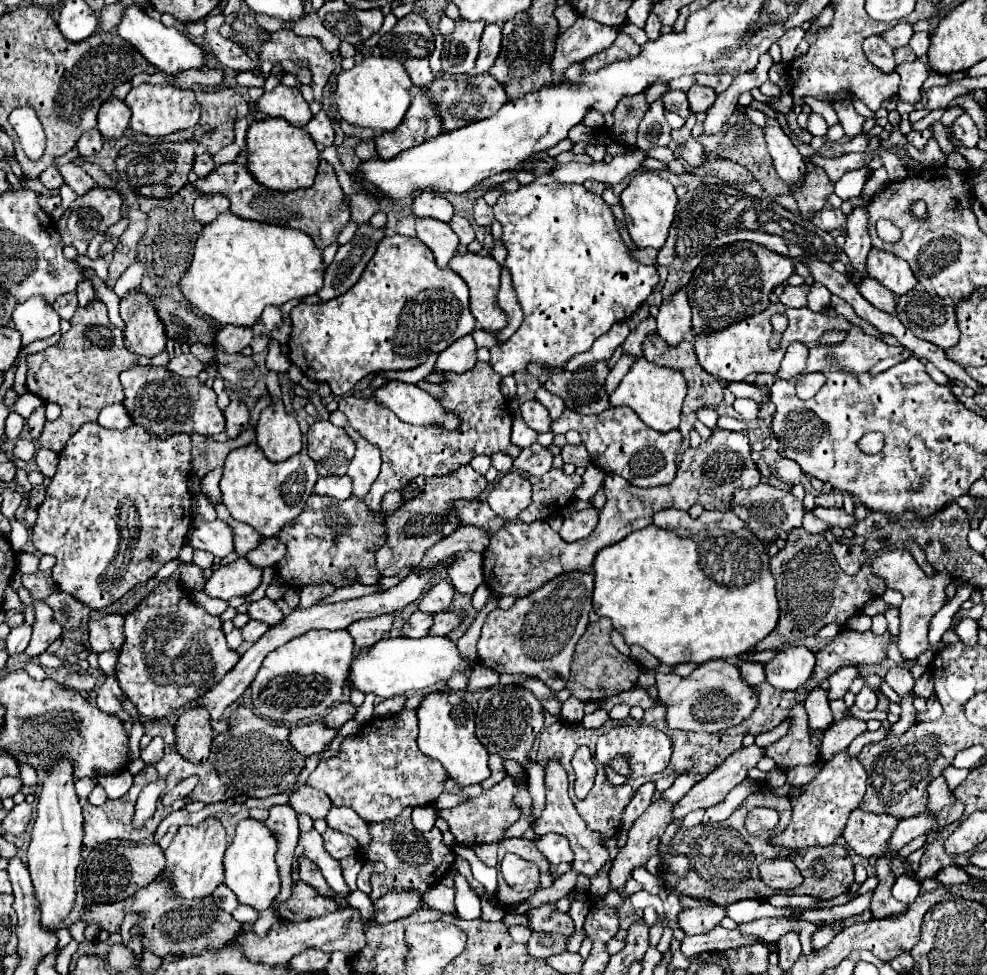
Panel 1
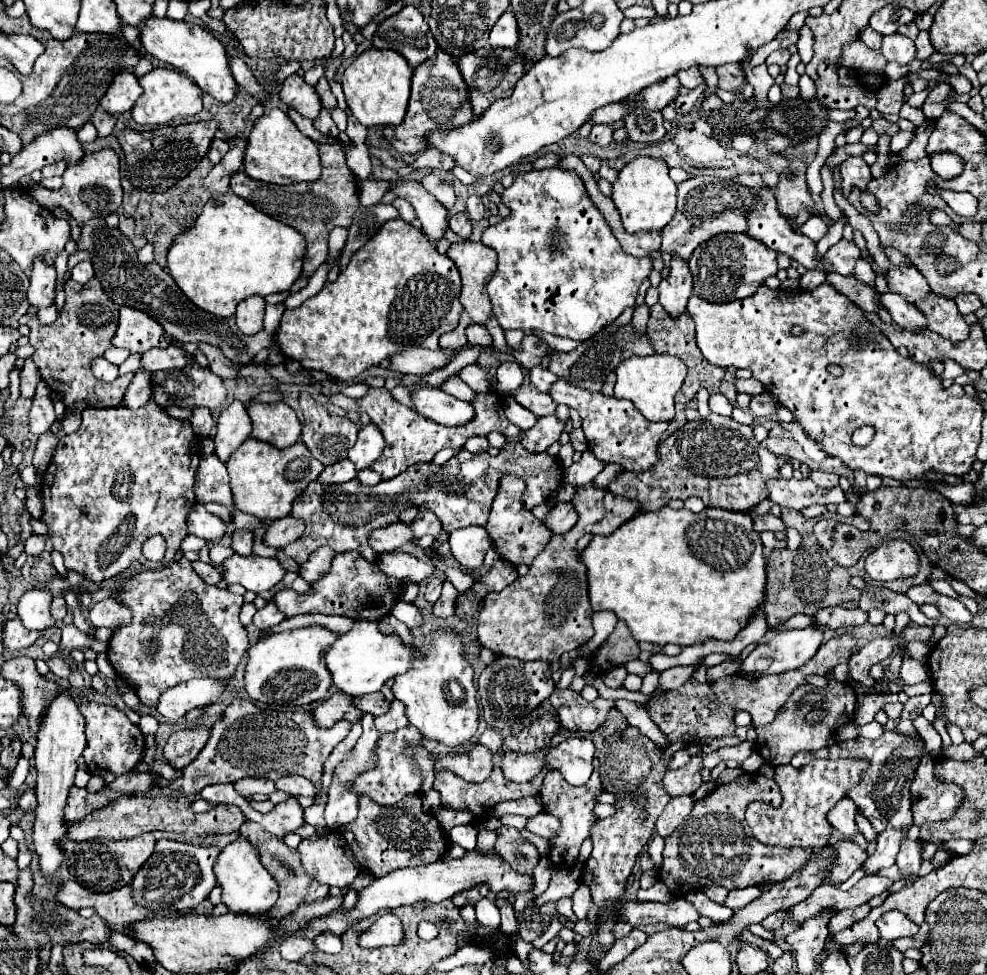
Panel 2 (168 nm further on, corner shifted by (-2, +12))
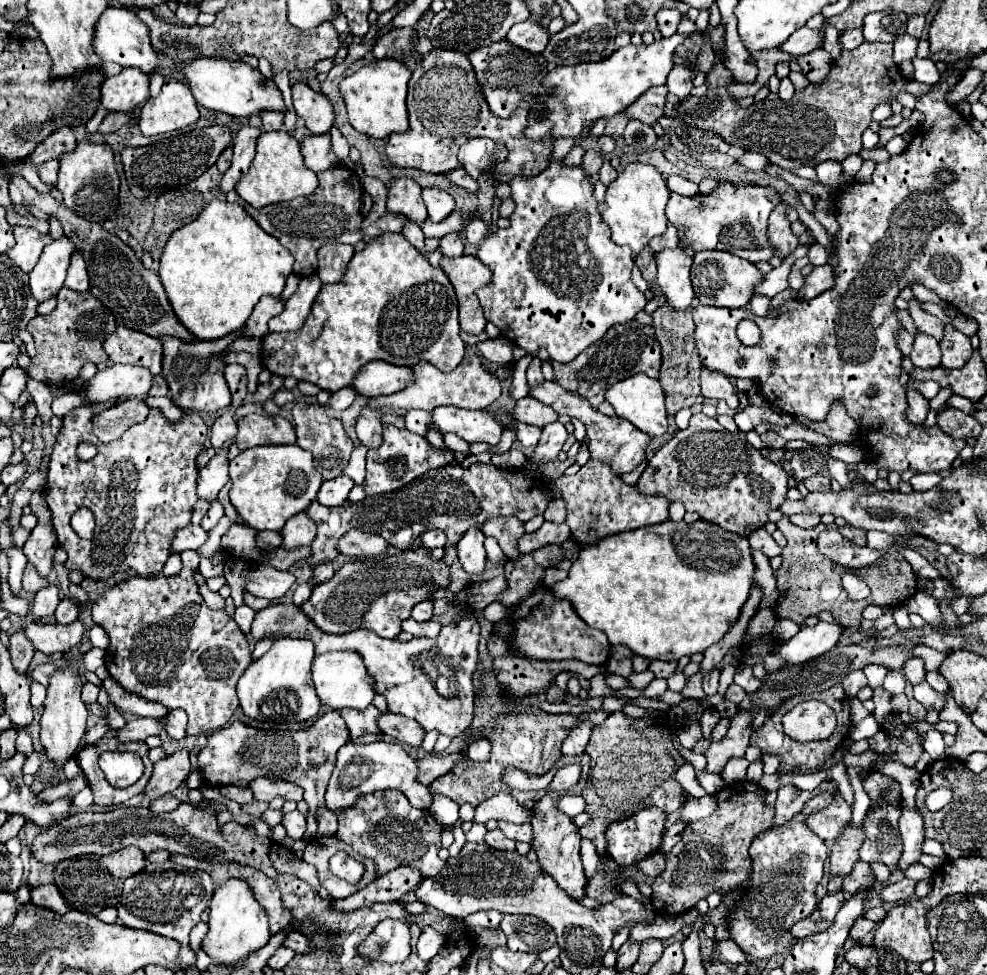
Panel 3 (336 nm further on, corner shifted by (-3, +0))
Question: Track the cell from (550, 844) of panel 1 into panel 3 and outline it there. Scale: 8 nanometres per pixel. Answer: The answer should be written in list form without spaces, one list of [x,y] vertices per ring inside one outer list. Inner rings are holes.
[[[498,820],[498,828],[504,832],[506,838],[512,840],[522,840],[522,842],[532,842],[532,826],[530,824],[512,824],[506,820]]]

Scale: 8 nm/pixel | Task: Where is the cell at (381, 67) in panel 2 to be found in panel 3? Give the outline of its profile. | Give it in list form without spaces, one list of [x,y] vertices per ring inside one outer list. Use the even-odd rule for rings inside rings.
[[[376,60],[362,66],[352,76],[346,76],[340,82],[340,92],[348,108],[350,124],[372,138],[386,138],[392,132],[408,130],[406,114],[406,86],[410,80],[410,70],[398,60]]]

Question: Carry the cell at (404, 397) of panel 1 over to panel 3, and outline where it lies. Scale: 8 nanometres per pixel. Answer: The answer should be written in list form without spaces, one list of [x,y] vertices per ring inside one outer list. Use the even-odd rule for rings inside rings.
[[[440,406],[434,410],[434,422],[440,432],[454,432],[466,442],[486,442],[496,446],[502,436],[502,424],[490,410],[462,410]]]

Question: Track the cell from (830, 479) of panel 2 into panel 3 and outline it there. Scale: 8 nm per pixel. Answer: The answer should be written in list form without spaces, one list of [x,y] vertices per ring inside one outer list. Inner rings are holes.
[[[818,474],[818,476],[806,478],[806,480],[802,480],[802,484],[810,492],[826,492],[826,490],[830,490],[830,478],[826,474]]]

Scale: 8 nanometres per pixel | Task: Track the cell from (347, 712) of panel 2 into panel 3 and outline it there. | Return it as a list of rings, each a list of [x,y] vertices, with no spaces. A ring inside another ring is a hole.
[[[370,704],[366,710],[342,708],[340,712],[342,712],[342,718],[344,718],[352,738],[360,738],[364,734],[380,734],[378,716],[382,716],[382,712],[374,704]]]

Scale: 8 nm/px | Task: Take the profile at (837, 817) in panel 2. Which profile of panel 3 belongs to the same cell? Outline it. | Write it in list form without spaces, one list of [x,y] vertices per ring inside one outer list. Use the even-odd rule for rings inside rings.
[[[836,792],[832,804],[828,808],[824,808],[822,812],[810,814],[806,818],[806,824],[822,840],[836,840],[840,830],[844,826],[848,826],[850,816],[852,816],[850,814],[850,804],[842,798],[840,792]]]

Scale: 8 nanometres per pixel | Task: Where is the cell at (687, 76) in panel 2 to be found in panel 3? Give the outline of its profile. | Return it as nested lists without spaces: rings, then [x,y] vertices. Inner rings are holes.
[[[674,66],[672,72],[668,74],[668,82],[666,82],[668,90],[672,94],[676,94],[680,100],[686,100],[690,96],[692,90],[692,80],[690,80],[690,70],[686,66]]]

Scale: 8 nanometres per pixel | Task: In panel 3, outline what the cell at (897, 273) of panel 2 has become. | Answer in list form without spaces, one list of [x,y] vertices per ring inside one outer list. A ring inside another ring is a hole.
[[[908,300],[908,304],[910,304],[910,316],[916,322],[916,328],[940,342],[944,338],[944,324],[936,316],[922,312],[920,304],[916,300]]]

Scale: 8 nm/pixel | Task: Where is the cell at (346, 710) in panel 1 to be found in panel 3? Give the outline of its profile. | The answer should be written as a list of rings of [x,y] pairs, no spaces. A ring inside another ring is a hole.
[[[386,712],[378,718],[378,726],[384,734],[388,736],[394,736],[398,742],[406,742],[414,748],[420,748],[422,746],[422,740],[424,740],[424,728],[420,728],[420,724],[416,724],[416,720],[408,720],[406,716],[400,716],[400,714],[392,714],[392,712]]]

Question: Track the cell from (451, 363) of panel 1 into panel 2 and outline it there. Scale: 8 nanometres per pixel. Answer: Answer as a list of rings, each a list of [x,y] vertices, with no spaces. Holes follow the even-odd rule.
[[[441,346],[435,348],[435,352],[423,348],[411,348],[407,352],[391,356],[389,368],[399,374],[429,374],[437,368],[447,366],[457,354],[459,350],[445,350]]]

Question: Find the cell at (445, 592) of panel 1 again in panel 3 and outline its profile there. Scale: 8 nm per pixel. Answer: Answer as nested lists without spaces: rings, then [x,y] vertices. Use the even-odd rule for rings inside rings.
[[[420,602],[412,608],[412,618],[416,622],[426,622],[426,620],[432,620],[432,602]]]

